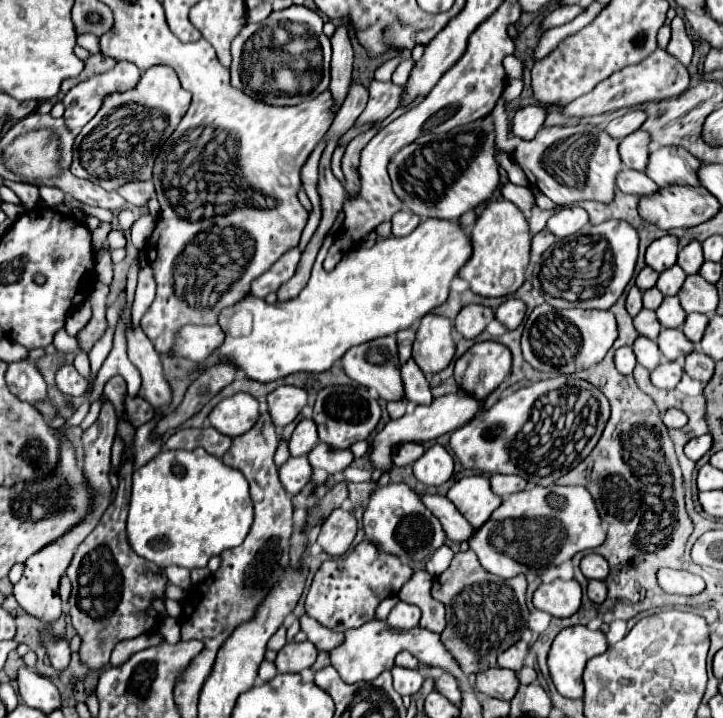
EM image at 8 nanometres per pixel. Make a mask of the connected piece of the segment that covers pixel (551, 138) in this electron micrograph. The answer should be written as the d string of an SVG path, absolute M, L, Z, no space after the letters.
M500 97L492 111L496 144L508 152L514 162L524 170L530 186L546 194L558 206L570 206L580 200L612 202L616 190L616 174L624 168L618 156L618 140L612 140L602 126L576 124L542 128L536 138L524 140L508 137L509 130L501 128L501 121L508 121L505 102Z

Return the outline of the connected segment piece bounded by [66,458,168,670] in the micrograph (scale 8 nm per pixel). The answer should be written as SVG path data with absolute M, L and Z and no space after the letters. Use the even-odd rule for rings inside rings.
M132 458L122 464L120 486L116 490L116 500L108 506L104 516L92 534L78 546L72 564L68 566L68 578L72 582L70 596L70 618L78 636L82 638L80 658L90 670L100 670L108 664L110 652L116 642L134 638L154 630L160 620L156 610L152 610L150 600L154 596L164 596L166 576L156 564L136 556L126 538L126 514L130 502L132 486Z

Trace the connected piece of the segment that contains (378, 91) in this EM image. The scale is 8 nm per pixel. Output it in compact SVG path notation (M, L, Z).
M372 80L368 86L368 92L370 92L368 104L366 104L364 112L358 116L358 120L354 122L354 128L386 120L402 104L404 86L398 86L394 82Z

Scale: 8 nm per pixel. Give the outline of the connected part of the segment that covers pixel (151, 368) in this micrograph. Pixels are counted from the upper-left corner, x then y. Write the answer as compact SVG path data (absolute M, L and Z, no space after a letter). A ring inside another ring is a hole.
M128 328L126 338L128 338L128 358L142 374L142 388L138 396L150 402L154 408L170 406L172 388L164 378L160 354L154 350L154 344L140 328L136 330Z

